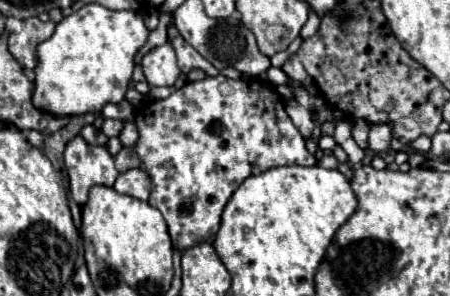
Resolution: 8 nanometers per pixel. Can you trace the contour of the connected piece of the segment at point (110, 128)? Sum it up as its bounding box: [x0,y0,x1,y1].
[101,119,123,137]

